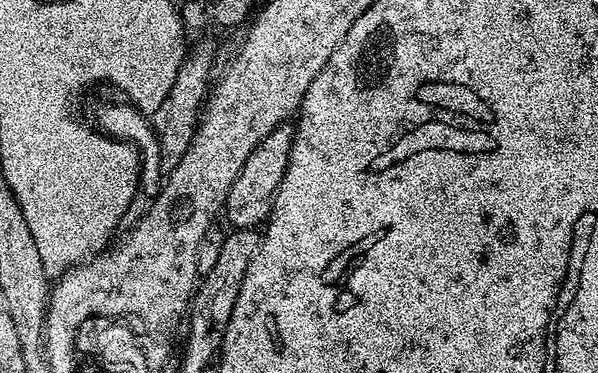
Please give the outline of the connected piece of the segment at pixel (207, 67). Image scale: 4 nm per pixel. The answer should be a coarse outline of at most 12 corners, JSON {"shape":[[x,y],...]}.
{"shape":[[216,44],[187,49],[152,115],[161,173],[182,162],[210,95]]}

